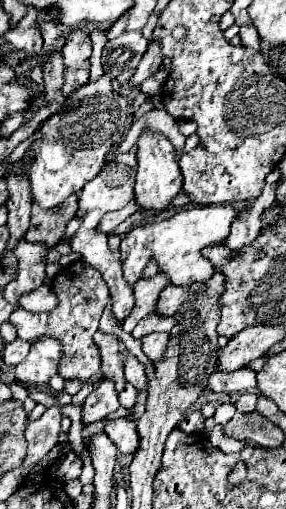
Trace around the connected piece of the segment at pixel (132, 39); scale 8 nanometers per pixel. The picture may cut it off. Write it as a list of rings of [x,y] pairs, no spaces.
[[[128,31],[128,33],[122,33],[120,37],[116,37],[112,43],[112,49],[114,47],[124,47],[132,53],[132,59],[126,63],[130,69],[134,69],[138,65],[138,61],[142,59],[146,47],[148,47],[148,41],[144,39],[144,35],[140,31]]]

